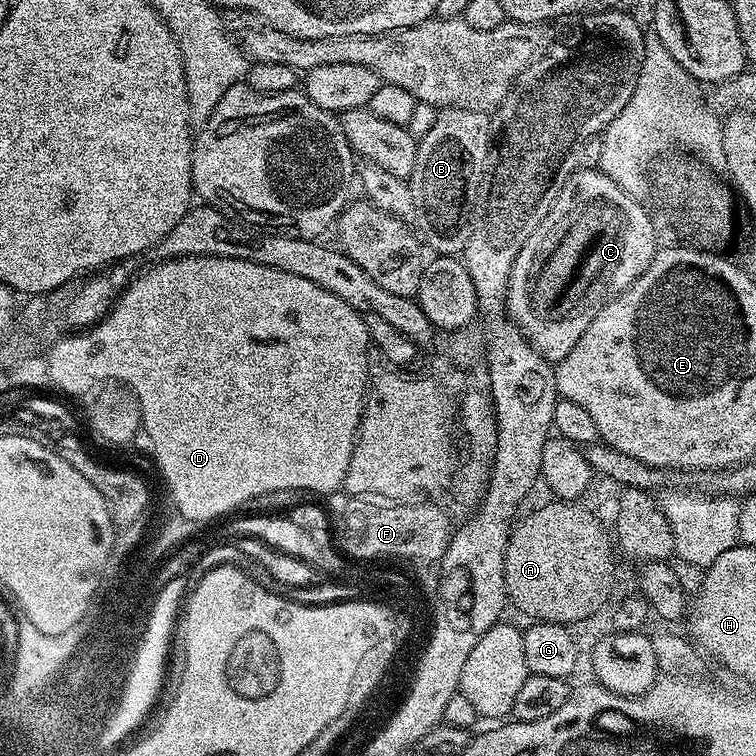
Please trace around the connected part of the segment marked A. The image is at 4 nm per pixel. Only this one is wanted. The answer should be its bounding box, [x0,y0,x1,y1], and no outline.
[504,500,616,626]

